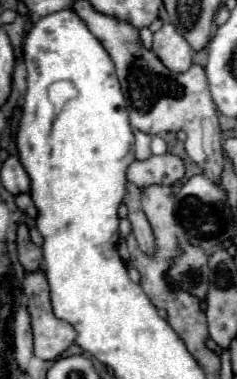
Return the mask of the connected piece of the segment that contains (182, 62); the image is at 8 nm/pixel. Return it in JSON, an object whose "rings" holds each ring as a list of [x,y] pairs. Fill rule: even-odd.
{"rings":[[[163,24],[153,34],[153,52],[171,72],[187,72],[191,66],[193,50],[171,24]]]}

